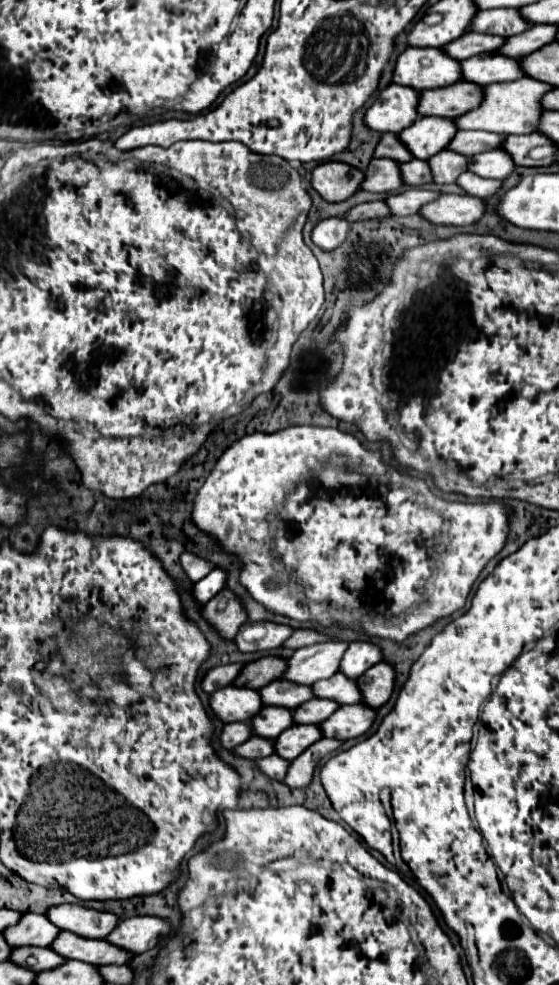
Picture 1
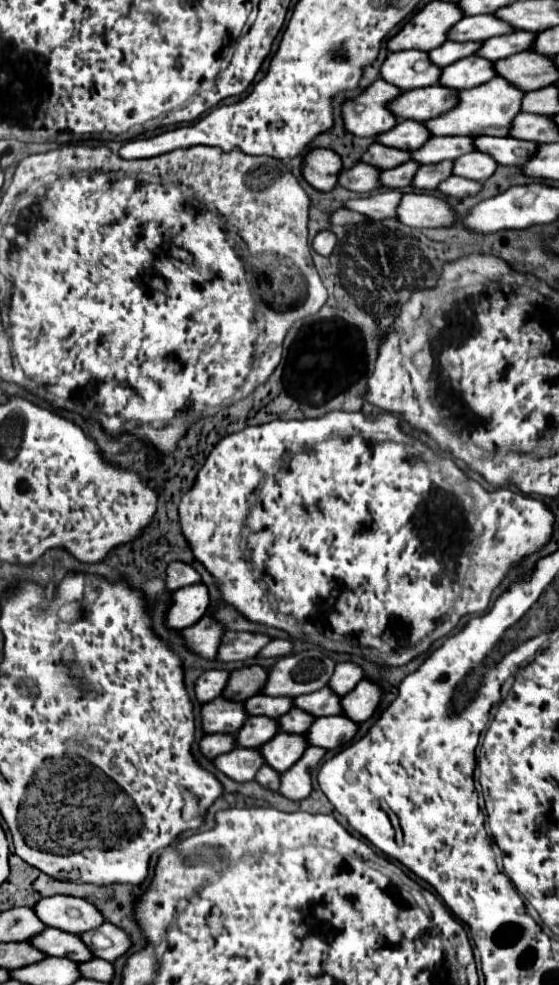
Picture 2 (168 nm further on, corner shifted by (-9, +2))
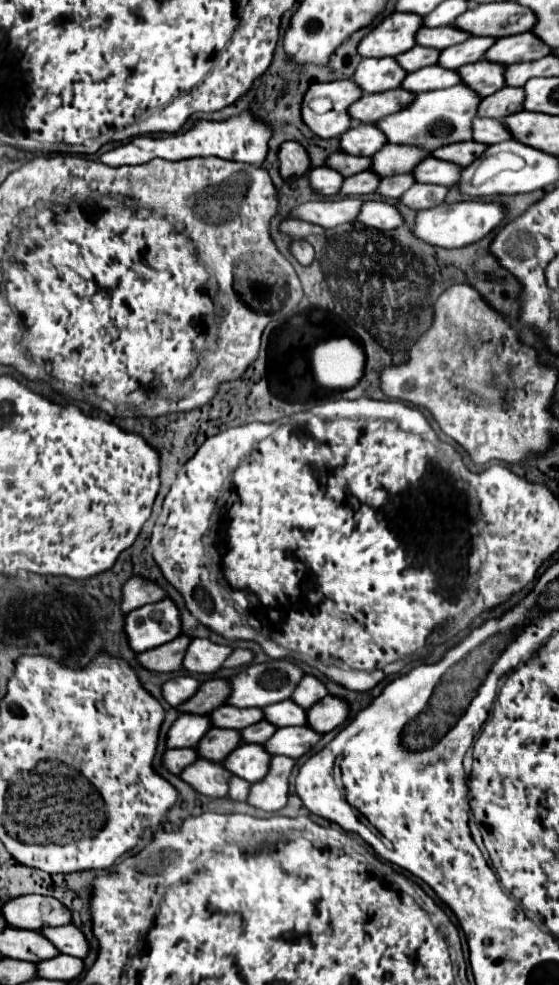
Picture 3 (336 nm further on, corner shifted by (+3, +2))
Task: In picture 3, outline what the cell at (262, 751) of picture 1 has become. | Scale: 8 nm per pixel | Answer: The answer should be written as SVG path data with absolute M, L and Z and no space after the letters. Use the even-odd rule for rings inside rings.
M197 759L181 773L183 781L187 781L195 791L209 797L225 797L231 777L233 775L225 771L223 763L209 763L209 759Z

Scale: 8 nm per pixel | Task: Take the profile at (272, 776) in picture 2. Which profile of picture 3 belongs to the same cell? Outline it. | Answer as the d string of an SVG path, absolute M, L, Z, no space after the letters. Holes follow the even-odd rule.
M233 777L231 783L229 783L229 797L235 799L235 801L245 801L247 795L249 795L249 783L245 783L243 779L237 779Z

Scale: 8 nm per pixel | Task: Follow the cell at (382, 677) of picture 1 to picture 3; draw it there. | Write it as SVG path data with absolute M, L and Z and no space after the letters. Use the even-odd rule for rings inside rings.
M327 695L325 699L317 701L309 713L307 713L307 725L313 727L319 733L329 733L335 727L339 727L341 723L347 721L349 717L349 703L341 697L335 695Z

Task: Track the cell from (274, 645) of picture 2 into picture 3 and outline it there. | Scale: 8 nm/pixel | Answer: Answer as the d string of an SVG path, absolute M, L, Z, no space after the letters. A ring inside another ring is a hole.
M235 649L227 661L223 663L223 667L243 667L243 665L249 665L253 661L255 653L251 649Z

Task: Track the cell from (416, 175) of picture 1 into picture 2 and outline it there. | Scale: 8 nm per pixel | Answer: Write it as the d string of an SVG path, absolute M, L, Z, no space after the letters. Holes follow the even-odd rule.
M401 163L393 169L387 169L387 171L381 171L379 173L379 187L385 187L385 189L405 189L411 185L411 179L417 171L417 163Z

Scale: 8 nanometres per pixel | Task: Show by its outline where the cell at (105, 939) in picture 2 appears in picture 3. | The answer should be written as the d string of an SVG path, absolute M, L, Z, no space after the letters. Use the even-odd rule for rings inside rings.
M63 925L63 927L45 927L41 933L65 955L85 959L91 951L89 941L85 939L83 931L75 925Z

